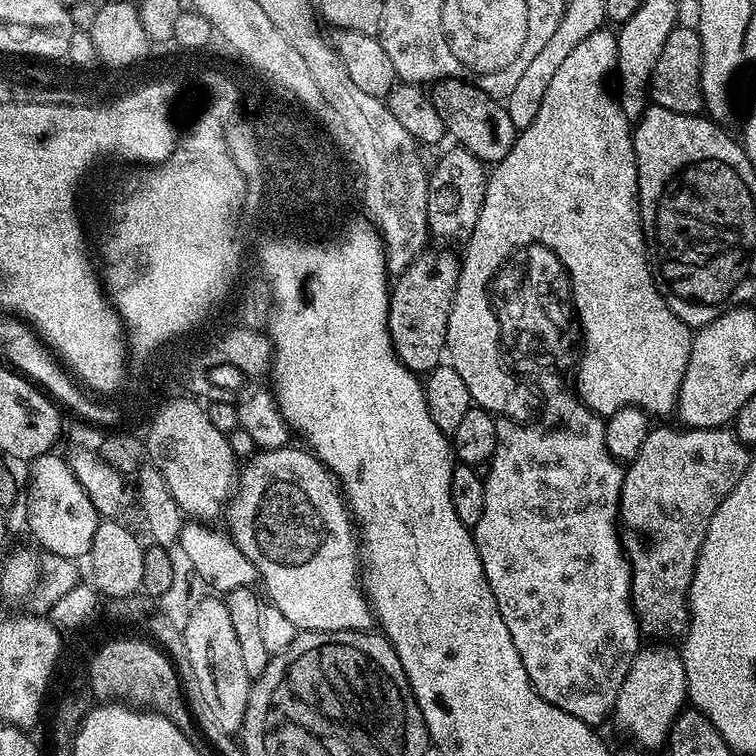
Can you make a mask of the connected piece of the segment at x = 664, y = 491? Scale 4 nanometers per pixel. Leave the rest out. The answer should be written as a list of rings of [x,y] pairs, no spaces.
[[[653,427],[646,442],[642,442],[642,450],[638,450],[638,458],[627,465],[618,517],[620,546],[632,569],[632,609],[636,612],[641,633],[660,642],[672,642],[675,636],[683,637],[688,631],[688,591],[696,573],[696,559],[700,557],[710,518],[714,518],[718,506],[730,490],[738,486],[750,459],[749,445],[743,444],[731,427],[675,427]]]

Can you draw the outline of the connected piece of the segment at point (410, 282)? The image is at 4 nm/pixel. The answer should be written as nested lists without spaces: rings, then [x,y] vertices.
[[[448,252],[421,253],[393,283],[388,306],[388,333],[397,359],[412,372],[427,374],[437,367],[445,355],[446,327],[450,306],[457,286],[461,261]]]

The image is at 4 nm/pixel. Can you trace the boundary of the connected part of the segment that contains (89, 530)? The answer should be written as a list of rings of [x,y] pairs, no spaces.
[[[51,452],[39,455],[29,461],[28,482],[26,484],[26,522],[33,538],[44,548],[44,552],[51,556],[64,557],[76,562],[78,558],[84,559],[91,553],[94,534],[100,521],[100,515],[93,504],[93,500],[86,494],[77,476],[73,474],[71,463]]]

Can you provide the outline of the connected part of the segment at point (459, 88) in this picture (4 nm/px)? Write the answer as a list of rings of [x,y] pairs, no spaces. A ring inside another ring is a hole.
[[[438,80],[431,85],[430,95],[434,102],[434,110],[438,110],[438,115],[442,117],[447,135],[453,136],[455,143],[459,147],[470,150],[486,166],[494,166],[510,154],[518,135],[518,129],[514,122],[510,122],[510,114],[507,107],[497,97],[486,94],[476,84],[467,84],[465,80]]]

